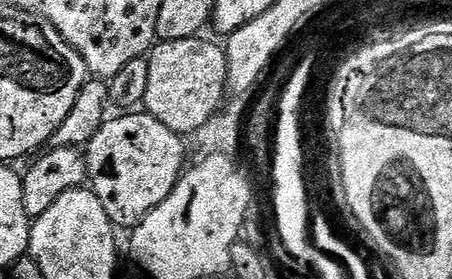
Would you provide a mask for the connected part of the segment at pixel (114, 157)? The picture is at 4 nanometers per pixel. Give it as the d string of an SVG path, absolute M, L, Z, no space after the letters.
M120 113L117 119L109 118L86 144L90 190L102 201L106 217L113 227L131 229L176 188L185 170L184 143L162 121L147 113Z

